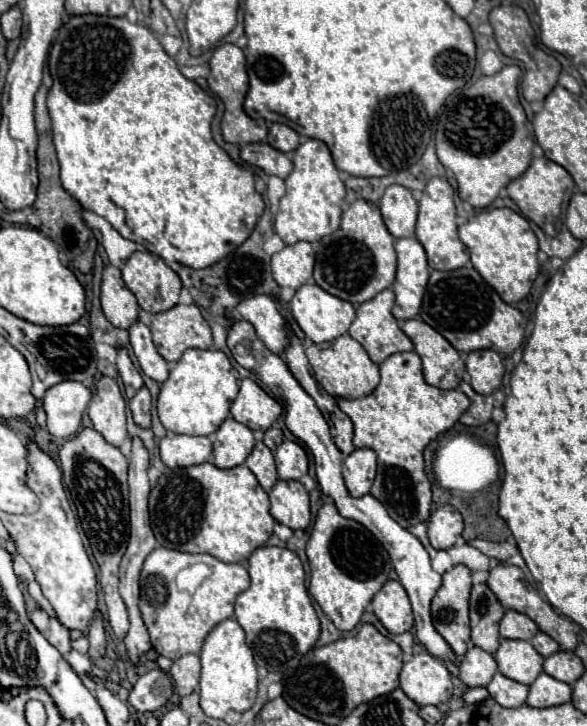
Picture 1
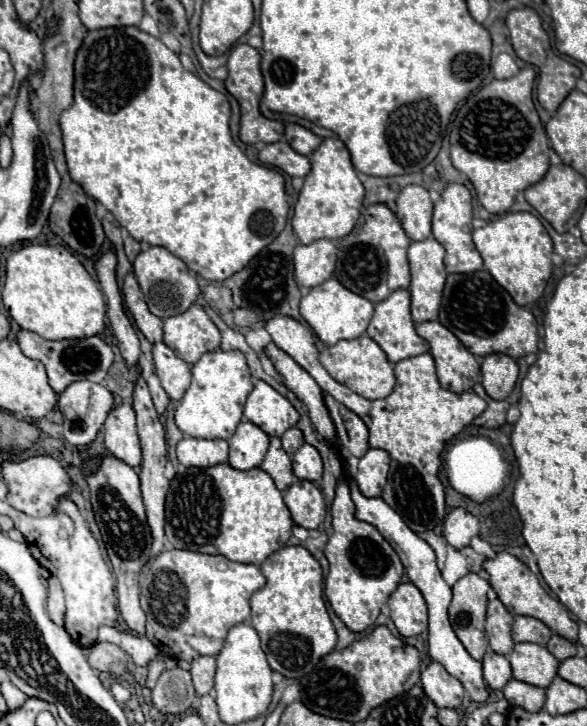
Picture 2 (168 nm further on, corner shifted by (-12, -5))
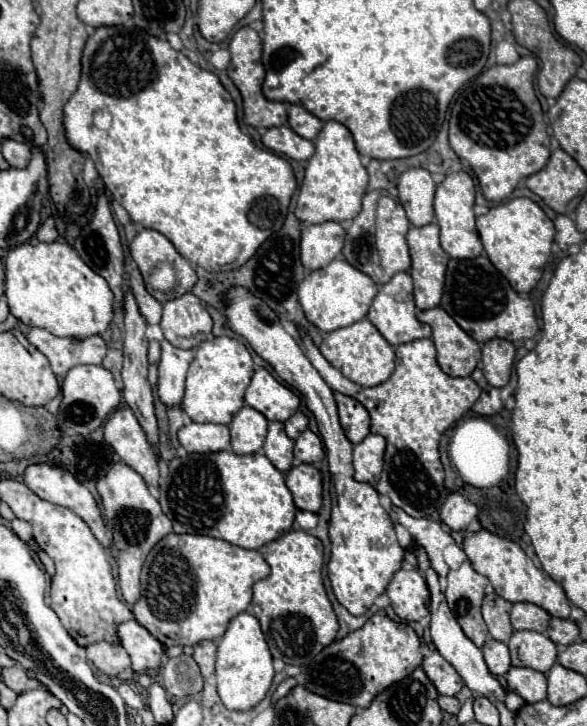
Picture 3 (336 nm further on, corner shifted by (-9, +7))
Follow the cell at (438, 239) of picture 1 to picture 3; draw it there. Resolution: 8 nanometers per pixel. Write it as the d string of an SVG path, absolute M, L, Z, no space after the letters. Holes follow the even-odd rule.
M453 172L437 186L435 194L435 218L441 228L441 246L451 258L477 258L483 252L483 244L479 240L475 228L475 184L467 172Z

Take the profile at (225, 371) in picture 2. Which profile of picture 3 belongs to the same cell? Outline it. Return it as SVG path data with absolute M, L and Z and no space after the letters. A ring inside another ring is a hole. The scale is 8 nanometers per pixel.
M229 336L205 340L195 348L195 358L187 372L187 388L183 408L193 422L229 424L233 416L243 408L243 394L253 376L253 360L247 346Z

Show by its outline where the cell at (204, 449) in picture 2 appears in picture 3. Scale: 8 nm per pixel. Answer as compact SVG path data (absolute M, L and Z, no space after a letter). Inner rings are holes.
M189 424L179 430L179 442L187 452L221 452L231 450L229 426L223 424Z

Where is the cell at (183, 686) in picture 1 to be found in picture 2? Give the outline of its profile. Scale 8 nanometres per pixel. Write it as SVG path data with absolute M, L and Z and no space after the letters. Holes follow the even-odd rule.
M200 656L192 660L190 674L198 696L210 694L210 690L214 688L214 672L216 672L216 660L212 656Z

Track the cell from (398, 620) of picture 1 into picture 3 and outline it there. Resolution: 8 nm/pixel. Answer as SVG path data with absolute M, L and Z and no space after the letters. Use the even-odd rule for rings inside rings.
M399 570L387 586L395 614L405 622L421 620L429 614L429 588L419 570Z

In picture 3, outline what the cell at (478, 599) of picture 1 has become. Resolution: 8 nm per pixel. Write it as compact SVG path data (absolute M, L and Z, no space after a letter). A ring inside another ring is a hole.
M489 592L483 600L483 620L489 628L489 634L495 640L509 642L509 636L513 634L513 626L509 622L509 612L511 612L511 602L503 600L501 596Z

